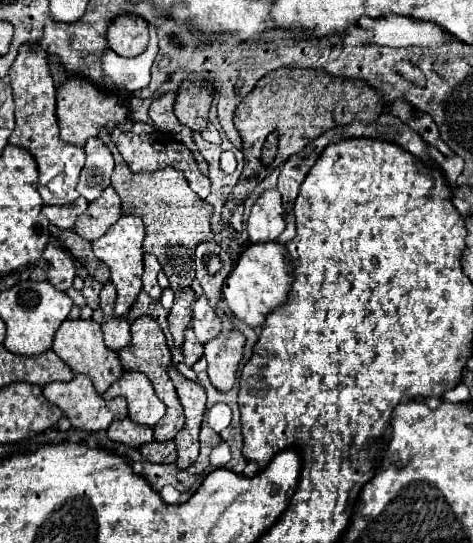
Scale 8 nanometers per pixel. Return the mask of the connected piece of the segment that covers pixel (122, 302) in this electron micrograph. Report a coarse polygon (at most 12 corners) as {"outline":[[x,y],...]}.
{"outline":[[121,216],[93,242],[111,270],[115,314],[125,316],[141,292],[139,216]]}

